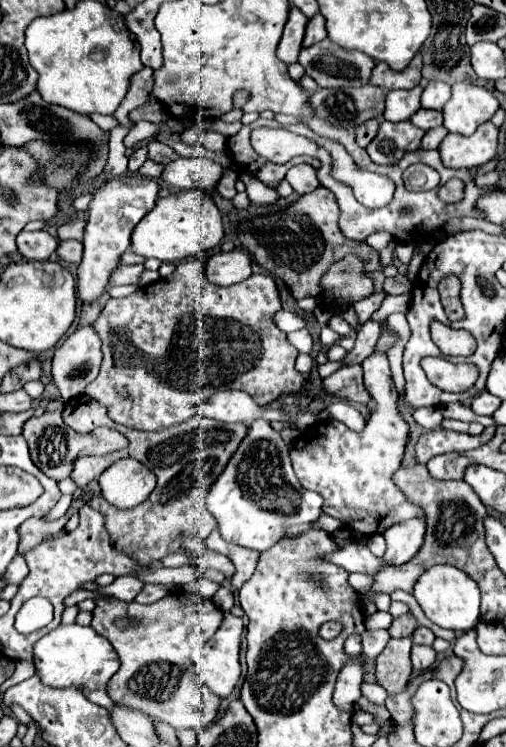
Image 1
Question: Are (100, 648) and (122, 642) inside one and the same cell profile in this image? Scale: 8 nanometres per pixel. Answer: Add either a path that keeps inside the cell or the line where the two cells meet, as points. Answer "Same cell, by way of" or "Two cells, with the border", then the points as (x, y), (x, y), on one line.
Two cells, with the border (90, 626), (111, 643), (120, 661), (119, 670), (109, 679), (106, 688), (109, 697), (111, 697), (114, 703)

